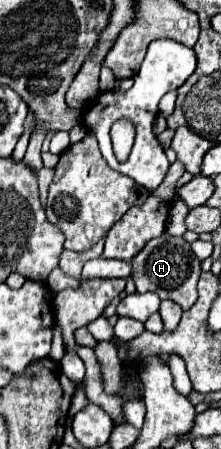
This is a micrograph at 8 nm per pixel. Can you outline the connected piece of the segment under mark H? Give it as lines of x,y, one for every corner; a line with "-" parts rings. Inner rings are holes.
165,232
163,236
149,240
149,244
131,260
131,278
137,286
137,292
157,292
161,300
169,298
181,304
183,310
189,310
197,300
197,280
201,274
199,264
201,262
193,256
191,246
183,238
175,238

